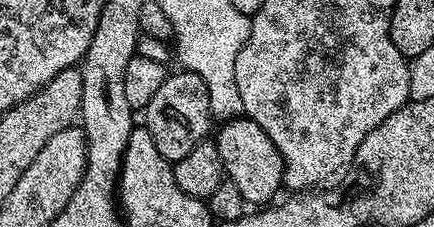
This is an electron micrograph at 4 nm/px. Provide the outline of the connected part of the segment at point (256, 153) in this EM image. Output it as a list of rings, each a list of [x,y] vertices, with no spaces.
[[[245,116],[227,118],[219,126],[222,127],[218,130],[216,141],[225,177],[240,188],[240,196],[244,196],[251,207],[273,203],[279,197],[278,189],[283,189],[286,165],[276,144],[272,144],[272,139],[268,137],[268,132],[264,132],[256,120]]]

